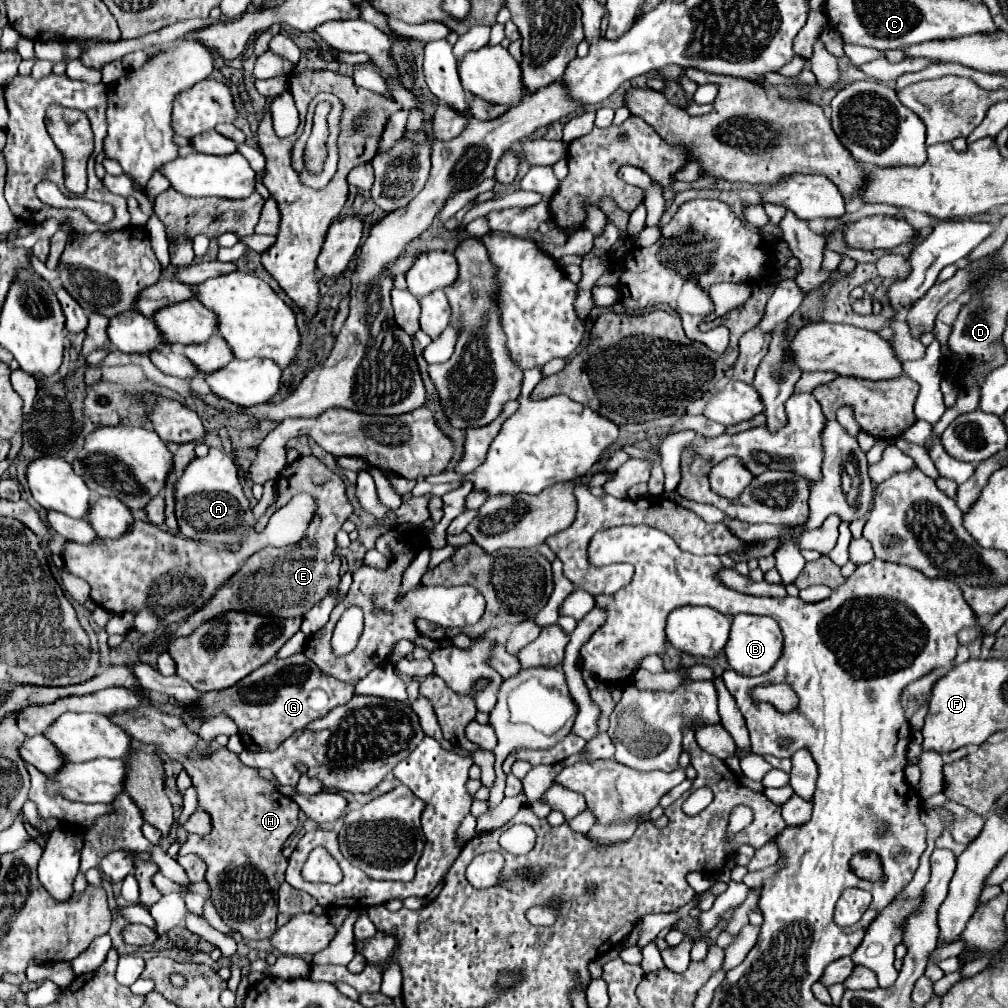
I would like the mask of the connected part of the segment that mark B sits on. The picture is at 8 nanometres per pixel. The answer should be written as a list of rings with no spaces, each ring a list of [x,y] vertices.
[[[736,614],[732,616],[732,628],[728,642],[724,646],[724,656],[730,668],[742,676],[760,676],[768,672],[782,652],[782,632],[772,618],[752,616],[752,614]]]

